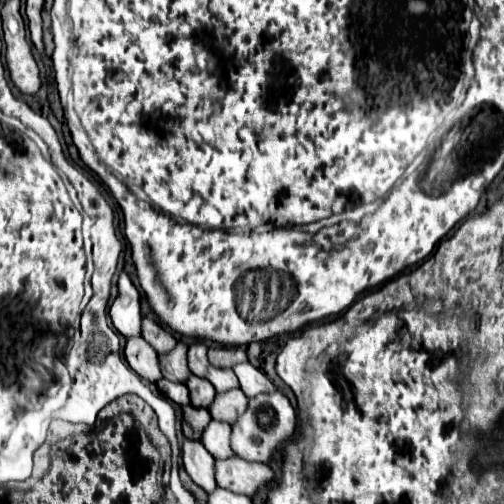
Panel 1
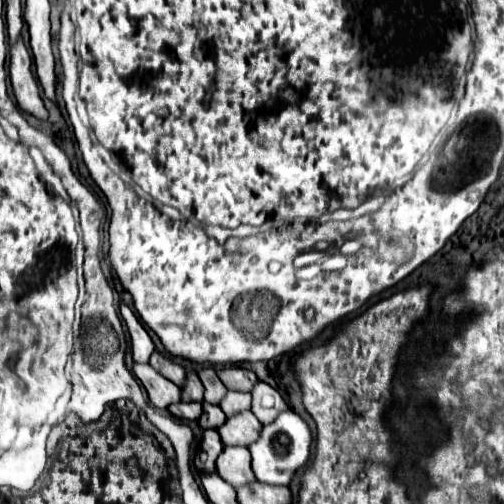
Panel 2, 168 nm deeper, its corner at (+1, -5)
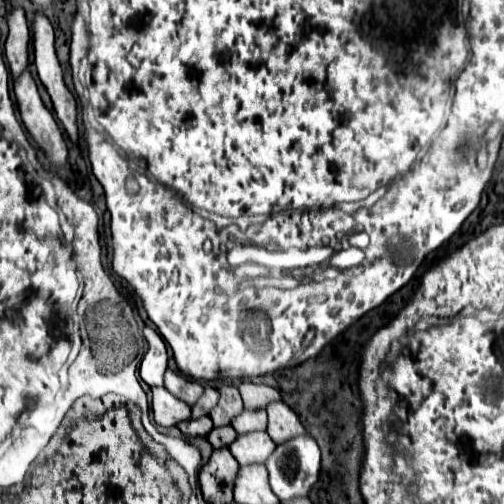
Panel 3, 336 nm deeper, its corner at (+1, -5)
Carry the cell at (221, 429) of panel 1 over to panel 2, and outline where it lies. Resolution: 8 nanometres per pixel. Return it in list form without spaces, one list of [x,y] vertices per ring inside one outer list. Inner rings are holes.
[[[225,446],[223,454],[217,458],[217,474],[225,478],[233,488],[245,486],[249,482],[257,482],[251,466],[249,466],[249,450],[239,446]]]

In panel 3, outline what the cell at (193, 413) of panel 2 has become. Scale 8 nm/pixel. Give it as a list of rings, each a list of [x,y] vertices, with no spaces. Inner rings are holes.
[[[201,416],[201,418],[191,418],[191,420],[185,420],[185,422],[179,422],[177,428],[181,428],[183,434],[191,434],[191,436],[205,436],[211,428],[213,428],[213,422],[209,416]]]

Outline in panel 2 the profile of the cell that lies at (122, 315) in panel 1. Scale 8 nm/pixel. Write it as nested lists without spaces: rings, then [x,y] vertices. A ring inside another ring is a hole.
[[[121,304],[121,314],[123,314],[123,318],[127,322],[127,328],[129,328],[129,334],[131,334],[133,360],[139,362],[139,364],[147,364],[153,350],[155,350],[155,344],[153,344],[151,336],[147,334],[145,326],[139,322],[139,318],[133,314],[133,310],[127,304]]]

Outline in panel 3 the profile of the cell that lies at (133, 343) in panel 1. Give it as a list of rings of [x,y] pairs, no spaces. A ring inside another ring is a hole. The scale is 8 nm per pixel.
[[[151,386],[153,394],[153,418],[161,426],[175,426],[177,422],[191,418],[191,406],[173,396],[165,386]]]

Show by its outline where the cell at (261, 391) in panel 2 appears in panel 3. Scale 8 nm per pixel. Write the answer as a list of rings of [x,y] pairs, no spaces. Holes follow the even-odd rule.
[[[281,400],[269,402],[265,410],[267,410],[267,416],[269,416],[267,432],[269,432],[269,436],[273,438],[275,444],[281,444],[281,442],[293,438],[293,434],[305,432],[297,414],[285,402],[281,402]]]

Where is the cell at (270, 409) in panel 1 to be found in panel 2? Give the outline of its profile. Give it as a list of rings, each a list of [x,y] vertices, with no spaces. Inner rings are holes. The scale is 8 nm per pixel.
[[[293,410],[281,412],[273,424],[263,426],[261,438],[253,446],[249,446],[253,458],[253,472],[257,480],[271,486],[289,486],[297,470],[301,470],[307,464],[311,454],[311,442],[313,438],[307,422],[301,416],[297,416]]]

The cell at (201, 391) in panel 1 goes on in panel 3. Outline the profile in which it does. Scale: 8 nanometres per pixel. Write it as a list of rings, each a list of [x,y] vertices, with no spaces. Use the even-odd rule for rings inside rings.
[[[221,426],[221,428],[213,428],[207,434],[207,440],[211,442],[213,448],[221,448],[221,446],[229,446],[229,442],[233,442],[235,436],[237,432],[231,426]]]

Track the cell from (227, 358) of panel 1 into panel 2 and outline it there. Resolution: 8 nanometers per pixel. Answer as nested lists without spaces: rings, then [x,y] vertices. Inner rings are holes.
[[[241,366],[223,368],[217,372],[217,376],[229,390],[237,390],[237,392],[251,392],[253,382],[259,382],[259,378],[251,370],[245,370]]]

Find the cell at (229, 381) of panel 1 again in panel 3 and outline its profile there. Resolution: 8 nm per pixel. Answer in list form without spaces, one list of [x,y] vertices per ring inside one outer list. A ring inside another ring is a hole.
[[[245,408],[239,416],[233,418],[231,426],[237,430],[237,434],[245,434],[245,432],[253,432],[253,430],[265,430],[265,410],[249,410]]]

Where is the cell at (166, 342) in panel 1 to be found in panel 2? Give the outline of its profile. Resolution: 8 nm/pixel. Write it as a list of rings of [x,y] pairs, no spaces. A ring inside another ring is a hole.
[[[155,352],[155,354],[151,356],[151,366],[153,366],[161,376],[165,376],[167,380],[171,380],[173,384],[177,384],[177,386],[183,386],[183,384],[185,384],[185,370],[183,370],[177,362],[169,360],[167,356],[161,356],[159,352]]]

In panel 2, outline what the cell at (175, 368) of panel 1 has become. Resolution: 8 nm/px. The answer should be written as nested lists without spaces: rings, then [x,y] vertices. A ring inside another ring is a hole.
[[[195,372],[187,374],[187,382],[183,386],[183,400],[185,402],[203,402],[203,392],[205,388],[201,386],[201,380]]]

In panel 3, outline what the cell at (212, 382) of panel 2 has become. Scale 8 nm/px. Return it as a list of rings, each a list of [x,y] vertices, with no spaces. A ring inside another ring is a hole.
[[[233,384],[217,386],[217,392],[219,392],[219,402],[215,404],[215,408],[211,408],[209,416],[215,426],[225,426],[231,422],[233,416],[237,416],[243,410],[243,402],[239,390]]]

